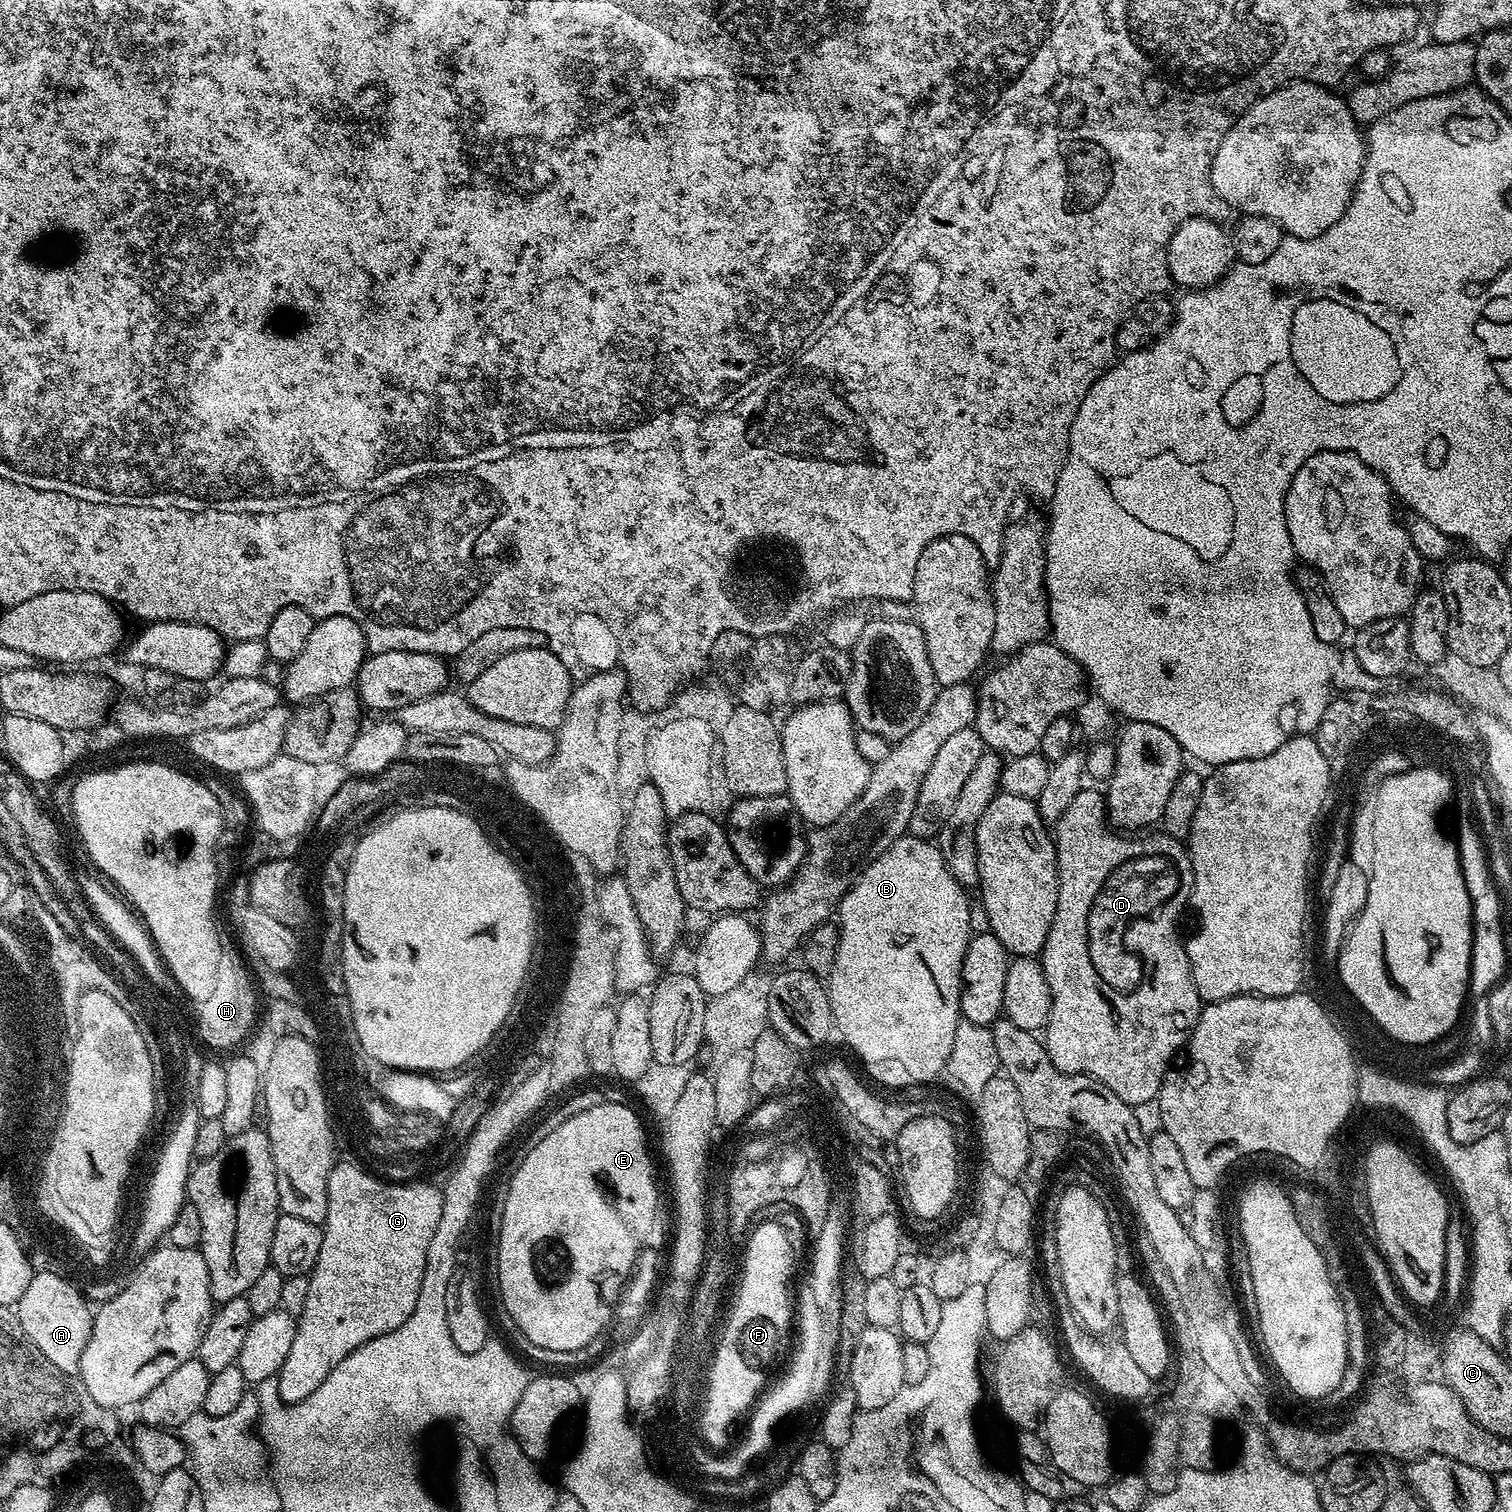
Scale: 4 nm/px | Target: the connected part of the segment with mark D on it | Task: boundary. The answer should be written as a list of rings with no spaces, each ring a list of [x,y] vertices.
[[[1141,852],[1120,860],[1108,870],[1096,890],[1096,897],[1089,901],[1087,920],[1084,923],[1084,947],[1087,948],[1088,962],[1096,962],[1096,980],[1098,986],[1122,986],[1132,988],[1140,984],[1146,968],[1140,960],[1130,960],[1124,956],[1130,942],[1130,928],[1142,928],[1152,920],[1152,924],[1160,922],[1160,852]]]

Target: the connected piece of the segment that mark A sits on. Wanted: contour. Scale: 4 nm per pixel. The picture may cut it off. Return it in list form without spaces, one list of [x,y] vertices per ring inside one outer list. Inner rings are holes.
[[[37,1272],[32,1277],[26,1294],[15,1305],[22,1318],[22,1330],[30,1334],[34,1346],[58,1370],[69,1374],[80,1371],[82,1350],[92,1333],[93,1309],[83,1292],[70,1280],[53,1272]],[[88,1307],[90,1307],[88,1309]]]

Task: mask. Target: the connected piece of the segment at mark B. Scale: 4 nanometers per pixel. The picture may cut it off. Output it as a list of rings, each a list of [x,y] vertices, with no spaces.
[[[905,834],[892,843],[877,860],[872,861],[860,876],[851,890],[840,899],[838,909],[838,927],[840,941],[838,954],[834,958],[832,972],[826,978],[828,1001],[832,1003],[832,1019],[835,1031],[841,1036],[862,1059],[864,1068],[880,1084],[888,1088],[912,1088],[915,1084],[928,1084],[939,1072],[945,1071],[948,1055],[954,1044],[954,1034],[962,1019],[960,1014],[960,971],[968,941],[974,935],[972,912],[968,909],[969,893],[950,874],[944,861],[944,855],[931,840],[920,840],[911,834]]]

